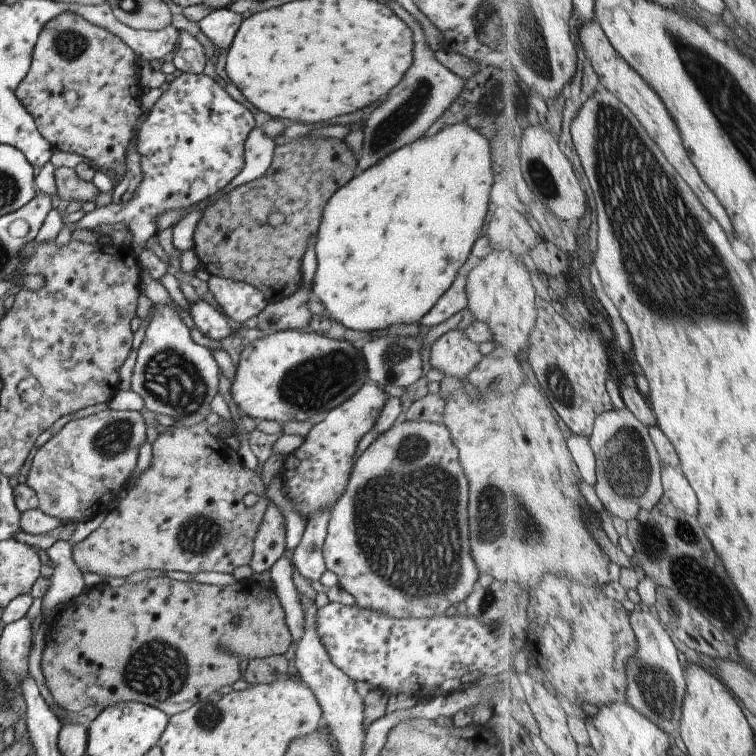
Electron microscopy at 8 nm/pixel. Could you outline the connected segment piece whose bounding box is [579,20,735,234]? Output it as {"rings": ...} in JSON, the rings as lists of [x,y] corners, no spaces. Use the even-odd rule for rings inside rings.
{"rings":[[[593,20],[589,25],[581,27],[579,37],[586,57],[590,59],[592,67],[598,74],[600,84],[604,88],[609,89],[611,93],[614,93],[635,114],[635,117],[638,118],[639,122],[647,130],[647,133],[651,134],[651,138],[659,144],[659,148],[663,148],[663,152],[671,160],[671,164],[675,164],[675,170],[687,180],[687,184],[691,184],[693,192],[703,200],[703,204],[707,204],[707,208],[713,212],[713,216],[719,220],[719,224],[723,224],[723,228],[727,228],[727,232],[735,234],[735,228],[733,228],[731,218],[725,212],[723,204],[719,202],[715,192],[705,184],[705,180],[697,172],[695,164],[691,162],[689,154],[685,152],[687,148],[683,144],[683,138],[681,138],[681,132],[679,132],[680,129],[674,120],[674,116],[666,102],[659,97],[655,88],[614,48],[614,45],[608,40],[606,33],[597,20]]]}

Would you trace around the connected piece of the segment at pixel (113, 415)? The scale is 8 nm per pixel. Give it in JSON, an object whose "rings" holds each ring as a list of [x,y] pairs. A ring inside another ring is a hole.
{"rings":[[[105,408],[99,410],[97,414],[84,414],[83,418],[73,420],[66,423],[59,432],[55,432],[42,446],[37,447],[33,458],[31,458],[31,466],[27,472],[26,486],[35,492],[38,501],[38,510],[43,512],[43,515],[50,515],[54,517],[60,524],[73,523],[78,524],[85,522],[95,517],[98,514],[107,514],[113,507],[117,500],[117,495],[123,489],[123,480],[127,478],[129,472],[136,466],[137,451],[140,444],[146,440],[145,424],[138,411],[113,411],[112,409]]]}

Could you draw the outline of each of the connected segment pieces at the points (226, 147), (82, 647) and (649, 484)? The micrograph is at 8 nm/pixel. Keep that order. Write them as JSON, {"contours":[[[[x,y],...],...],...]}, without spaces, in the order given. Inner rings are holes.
{"contours":[[[[181,73],[180,76],[177,76],[177,78],[169,83],[169,89],[162,92],[161,96],[157,98],[155,104],[153,104],[152,108],[147,112],[147,118],[145,118],[139,126],[136,147],[137,154],[139,154],[139,164],[141,165],[143,180],[141,180],[140,184],[137,186],[133,198],[125,204],[110,203],[106,206],[95,207],[94,210],[91,210],[91,212],[87,214],[83,213],[82,218],[76,222],[77,229],[95,229],[99,224],[103,223],[113,225],[116,222],[127,222],[127,224],[129,224],[128,230],[131,232],[131,240],[133,241],[130,248],[137,259],[139,254],[145,251],[145,243],[147,242],[147,239],[156,232],[155,226],[153,225],[153,218],[155,218],[156,214],[161,214],[161,212],[173,208],[185,209],[186,207],[205,199],[208,195],[217,193],[225,184],[227,184],[228,181],[231,181],[232,178],[235,177],[235,174],[242,168],[242,147],[249,132],[253,129],[254,123],[255,120],[253,120],[251,112],[235,102],[235,100],[232,100],[231,96],[229,96],[221,86],[219,86],[216,79],[212,80],[207,76],[203,76],[201,73],[197,75]]],[[[167,577],[152,578],[146,582],[136,584],[124,584],[112,588],[107,584],[99,584],[99,586],[91,586],[89,590],[84,590],[79,594],[79,598],[75,602],[63,603],[63,607],[57,612],[55,619],[49,624],[46,631],[46,641],[41,658],[41,674],[45,680],[45,685],[50,686],[52,696],[58,708],[69,712],[79,712],[83,708],[89,706],[106,707],[118,703],[142,703],[160,712],[163,712],[168,718],[182,712],[201,700],[207,699],[207,696],[214,694],[223,686],[230,686],[240,678],[239,661],[243,658],[253,659],[258,657],[269,657],[272,655],[283,655],[292,642],[289,630],[285,624],[284,612],[280,606],[277,596],[273,589],[269,589],[259,584],[248,581],[237,581],[230,586],[211,586],[207,584],[199,584],[191,582],[177,582],[169,580]],[[237,616],[239,622],[231,624],[231,618]],[[219,643],[224,651],[217,649],[216,644]]],[[[627,408],[601,412],[593,420],[593,432],[587,437],[595,454],[597,484],[593,486],[606,512],[598,514],[603,529],[613,544],[618,536],[610,516],[633,521],[645,509],[653,509],[664,496],[663,463],[650,436],[650,428],[638,420]]]]}

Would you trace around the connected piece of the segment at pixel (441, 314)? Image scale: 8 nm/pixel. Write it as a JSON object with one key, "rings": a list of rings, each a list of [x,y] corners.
{"rings":[[[456,276],[453,283],[443,292],[443,295],[433,304],[433,307],[417,322],[425,328],[441,324],[455,313],[466,308],[464,285],[466,277]]]}

